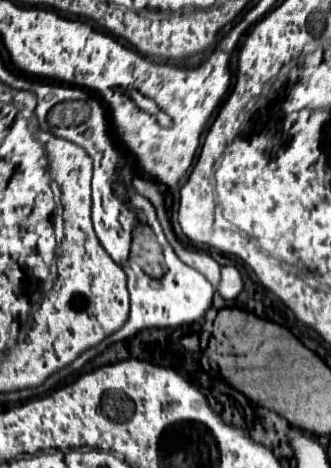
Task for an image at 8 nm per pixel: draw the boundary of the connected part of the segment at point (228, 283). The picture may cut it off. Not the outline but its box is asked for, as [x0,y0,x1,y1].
[218,266,244,300]

